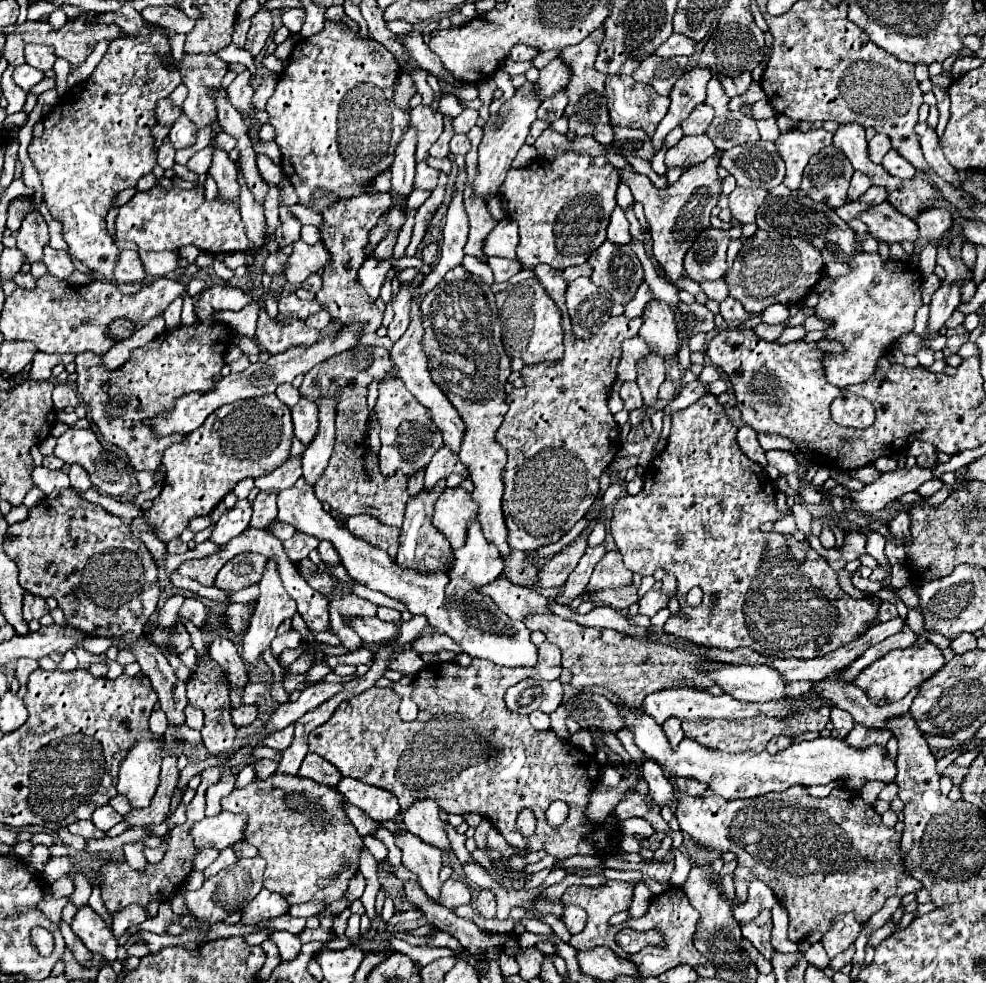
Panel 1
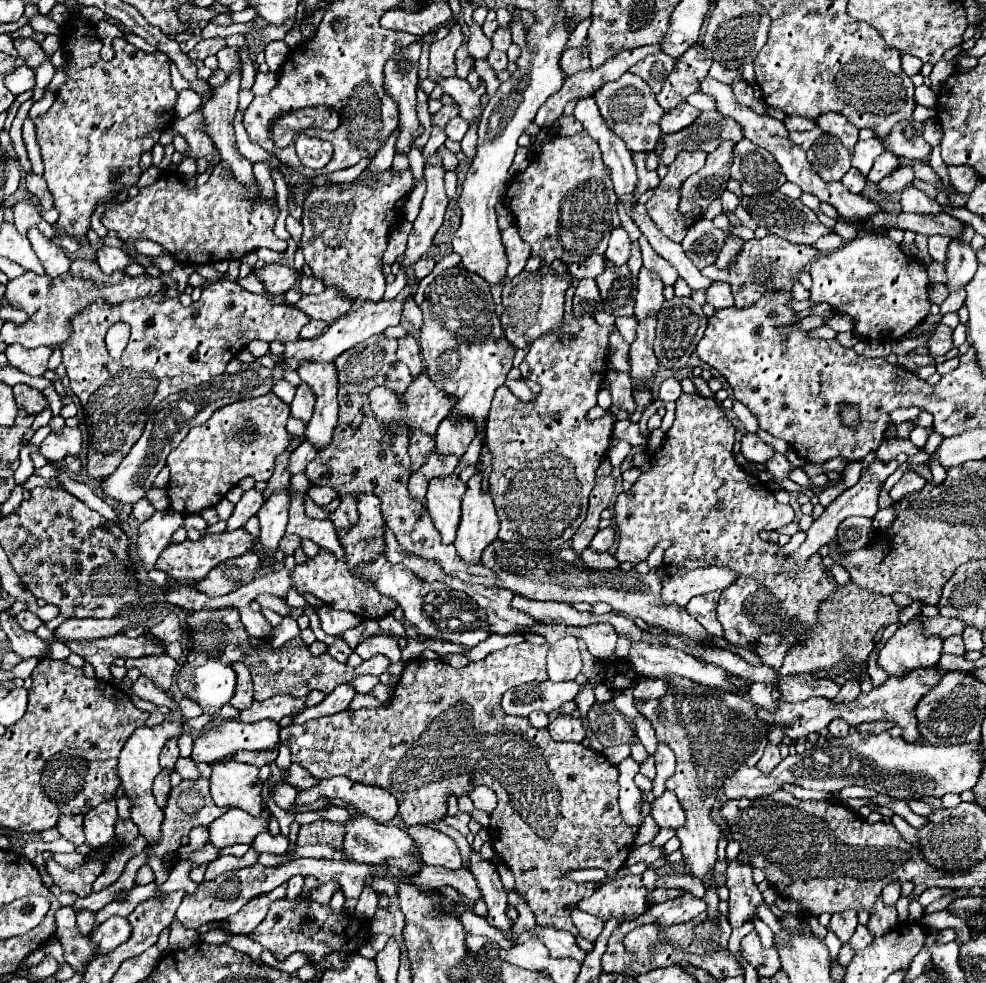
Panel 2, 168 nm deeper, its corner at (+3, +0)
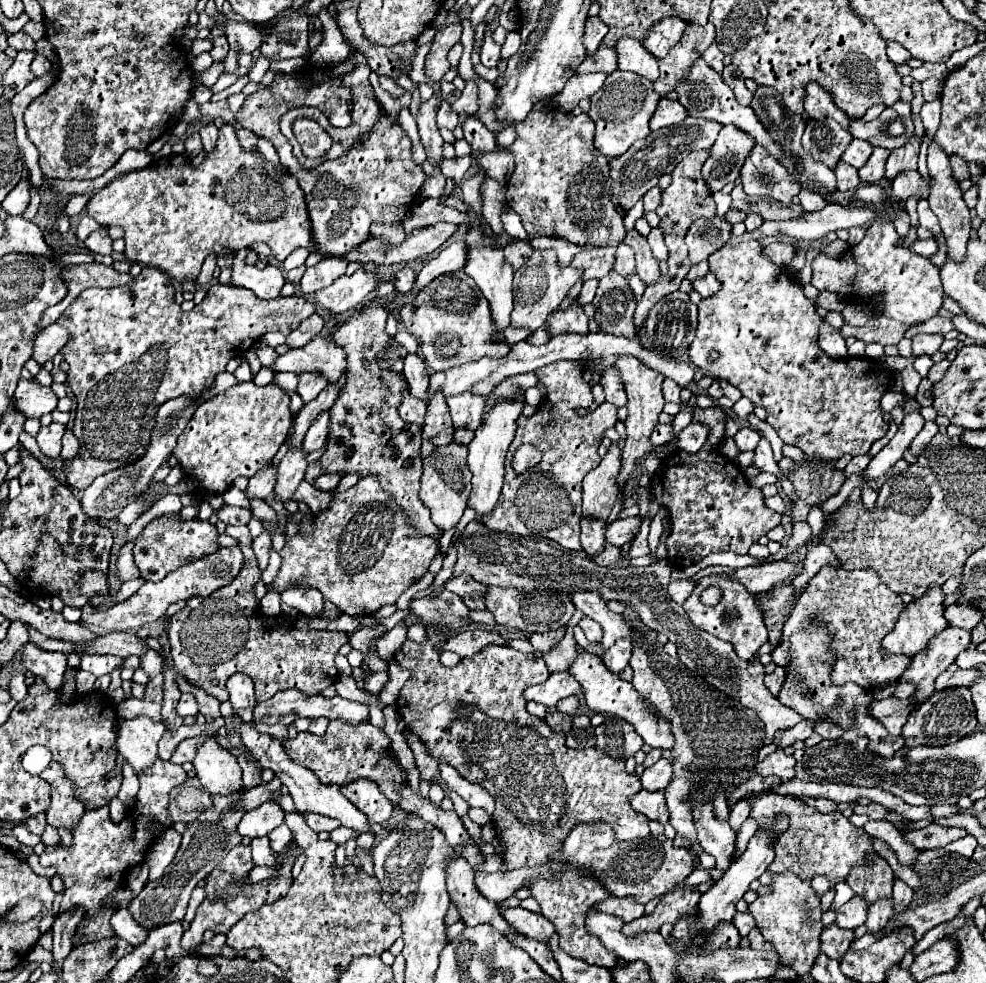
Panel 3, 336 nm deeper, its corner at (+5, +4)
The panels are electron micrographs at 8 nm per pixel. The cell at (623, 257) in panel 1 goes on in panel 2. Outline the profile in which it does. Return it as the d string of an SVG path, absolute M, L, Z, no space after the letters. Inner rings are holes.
M605 260L605 272L599 274L597 286L603 298L605 312L613 316L631 316L635 306L635 286L637 276L629 272L629 266L615 266L613 262Z

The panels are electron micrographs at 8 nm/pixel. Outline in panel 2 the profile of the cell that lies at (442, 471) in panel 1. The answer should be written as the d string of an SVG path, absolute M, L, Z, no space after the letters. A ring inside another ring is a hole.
M445 418L435 436L435 452L439 458L447 458L449 454L461 458L467 452L467 446L475 438L475 430L471 430L471 422L461 422L459 426L451 426L451 420Z

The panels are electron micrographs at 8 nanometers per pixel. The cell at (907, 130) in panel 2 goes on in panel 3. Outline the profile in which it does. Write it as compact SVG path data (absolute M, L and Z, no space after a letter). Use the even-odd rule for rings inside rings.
M885 108L883 114L871 122L863 122L861 118L851 118L849 122L849 132L853 138L865 140L871 146L881 146L887 150L895 150L897 146L903 146L907 140L907 134L913 134L913 122L909 118L903 120L903 132L901 134L891 134L891 124L901 120L899 114L895 114L893 108Z

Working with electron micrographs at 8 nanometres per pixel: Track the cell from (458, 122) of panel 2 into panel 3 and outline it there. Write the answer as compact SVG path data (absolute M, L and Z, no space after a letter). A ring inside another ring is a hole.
M441 102L441 106L439 106L439 112L437 112L437 124L439 124L439 128L449 128L449 130L453 130L459 122L457 122L457 114L451 110L451 104L449 102Z

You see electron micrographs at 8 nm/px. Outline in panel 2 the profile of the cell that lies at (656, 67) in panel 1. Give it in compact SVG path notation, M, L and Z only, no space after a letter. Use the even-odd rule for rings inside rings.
M659 52L659 54L653 54L653 56L647 56L645 60L637 62L635 66L629 68L631 74L637 74L639 78L643 78L651 90L657 94L663 86L663 82L667 80L669 72L675 68L675 58L671 58L669 54L665 52Z

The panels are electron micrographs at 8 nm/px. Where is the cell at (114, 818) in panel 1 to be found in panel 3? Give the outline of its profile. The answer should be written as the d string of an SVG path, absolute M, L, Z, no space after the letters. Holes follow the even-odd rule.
M157 758L153 766L147 770L141 770L139 774L140 787L137 794L136 806L131 810L125 820L119 824L113 824L107 816L107 806L85 810L85 814L79 818L73 830L73 844L71 846L45 846L43 854L39 856L43 866L55 866L59 876L65 882L65 896L59 906L59 914L71 910L71 908L83 908L85 916L77 924L75 934L71 938L73 946L85 944L85 942L97 942L103 938L113 938L115 932L109 924L109 918L113 916L113 908L105 908L105 898L115 892L117 888L123 888L127 882L127 876L131 868L141 864L147 856L147 850L151 842L155 840L155 834L151 832L151 824L159 824L163 828L169 828L171 816L169 816L169 794L173 788L181 786L187 780L187 772L173 764Z

